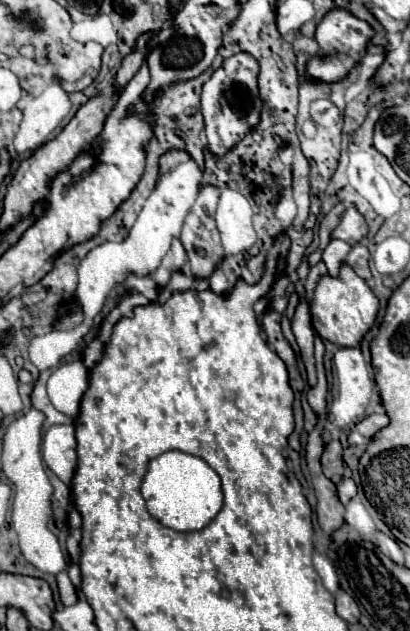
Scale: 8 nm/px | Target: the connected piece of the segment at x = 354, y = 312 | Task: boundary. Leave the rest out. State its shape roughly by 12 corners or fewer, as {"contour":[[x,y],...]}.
{"contour":[[348,263],[318,279],[310,303],[322,339],[354,347],[378,299]]}

